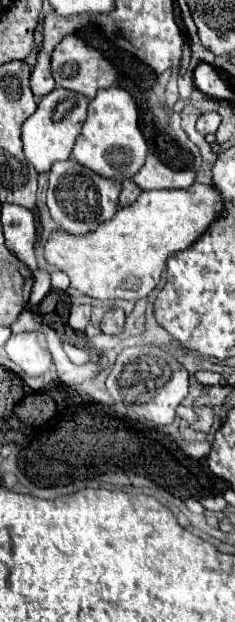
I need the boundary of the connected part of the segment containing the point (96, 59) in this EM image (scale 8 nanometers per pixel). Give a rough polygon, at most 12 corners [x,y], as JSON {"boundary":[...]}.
{"boundary":[[68,35],[51,57],[56,87],[94,99],[114,65]]}

